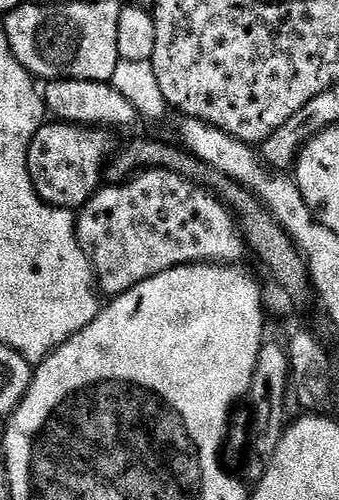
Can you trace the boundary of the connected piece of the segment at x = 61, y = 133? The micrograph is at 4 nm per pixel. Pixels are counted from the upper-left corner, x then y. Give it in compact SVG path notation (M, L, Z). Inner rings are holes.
M44 122L27 150L27 168L35 191L54 207L84 207L105 179L108 159L116 150L112 132L103 127L80 127L78 123Z

